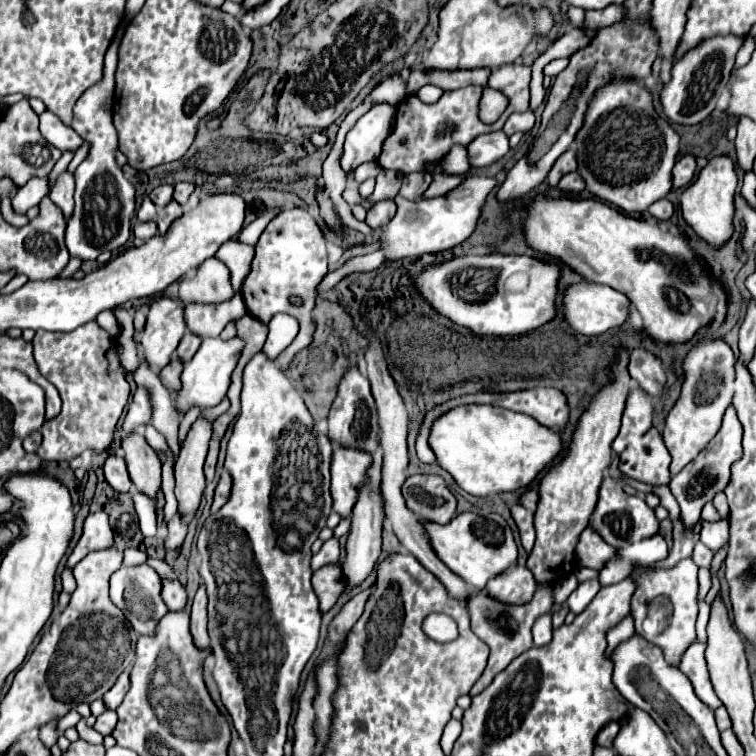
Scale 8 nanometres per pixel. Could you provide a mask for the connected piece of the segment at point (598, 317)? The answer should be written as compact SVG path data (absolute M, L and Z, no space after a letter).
M581 282L581 284L569 286L565 292L565 298L563 298L567 322L577 332L587 334L587 336L599 336L599 334L605 334L607 330L623 326L629 318L629 306L631 306L631 302L625 294L621 294L609 286L591 284L591 282Z

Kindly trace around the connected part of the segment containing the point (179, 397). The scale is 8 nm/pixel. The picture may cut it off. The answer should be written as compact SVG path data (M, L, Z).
M233 336L229 340L221 340L221 338L205 338L203 340L203 344L197 350L191 364L189 362L185 364L185 370L181 374L181 384L183 384L181 390L177 394L173 394L181 414L185 414L189 410L189 406L193 406L193 404L197 404L203 410L203 408L217 406L223 400L223 396L227 394L229 382L231 382L229 380L231 372L237 366L243 348L245 348L245 342L239 336Z

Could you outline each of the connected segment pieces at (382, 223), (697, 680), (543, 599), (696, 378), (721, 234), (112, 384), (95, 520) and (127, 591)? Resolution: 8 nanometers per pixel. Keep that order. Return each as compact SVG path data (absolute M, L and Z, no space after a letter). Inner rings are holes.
M383 200L383 202L377 202L369 212L367 212L367 224L371 228L385 228L391 218L395 214L395 202L393 200Z
M695 640L681 656L679 670L693 682L695 694L699 696L701 702L705 702L711 710L717 710L721 706L721 700L717 698L709 672L707 672L707 662L705 662L705 642Z
M539 586L535 596L531 598L531 602L527 604L505 604L495 600L493 596L487 594L487 590L471 590L471 594L465 598L465 608L469 610L469 618L471 618L471 630L473 634L477 634L477 638L481 638L489 650L489 664L483 672L483 676L479 678L479 682L471 688L469 696L477 696L479 692L483 692L493 678L505 670L505 666L509 666L517 656L521 656L525 650L533 648L533 636L531 636L531 628L535 624L535 620L543 614L551 614L555 600L553 600L553 586Z
M703 340L685 358L685 382L681 396L667 416L663 430L665 446L671 454L671 476L681 472L689 462L693 462L701 450L711 442L723 422L723 414L733 398L735 380L735 356L723 340Z
M729 154L709 158L707 166L699 172L697 180L681 194L681 210L685 222L709 244L721 246L733 232L733 194L737 188L737 162Z
M87 322L79 328L75 328L73 332L53 334L53 332L39 330L33 338L33 354L39 364L41 374L59 390L61 400L63 400L61 412L55 418L45 420L41 426L43 442L37 450L39 458L43 458L47 462L63 462L63 460L73 460L73 458L81 456L85 450L91 450L93 454L101 454L101 452L109 450L109 446L113 442L115 424L129 400L129 382L125 380L125 368L121 364L115 338L111 338L111 334L107 330L103 330L97 322Z
M101 510L95 514L89 514L85 518L85 526L83 526L83 536L79 538L77 546L73 548L67 566L73 568L79 560L83 560L89 552L93 550L103 550L107 546L113 544L113 530L109 526L107 514Z
M149 564L139 566L121 566L111 576L111 600L125 612L125 618L131 622L137 634L153 634L157 622L169 612L161 600L161 580L159 574Z

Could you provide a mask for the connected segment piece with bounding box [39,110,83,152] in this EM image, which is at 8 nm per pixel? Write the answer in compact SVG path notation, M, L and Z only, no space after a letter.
M45 110L41 116L41 136L47 142L53 142L53 146L57 146L61 152L77 152L83 144L83 138L69 126L65 126L55 114L51 114L49 110Z

